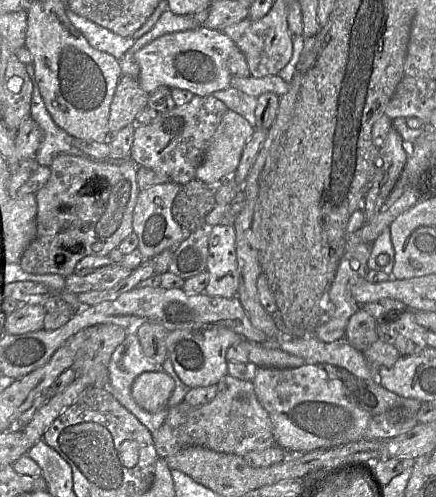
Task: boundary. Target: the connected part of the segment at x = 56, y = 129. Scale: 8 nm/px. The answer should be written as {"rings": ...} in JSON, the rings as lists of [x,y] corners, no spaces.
{"rings":[[[35,86],[31,103],[31,118],[44,133],[44,143],[35,161],[41,166],[50,167],[54,159],[62,153],[85,156],[78,147],[76,138],[60,126],[47,110],[39,86]]]}

